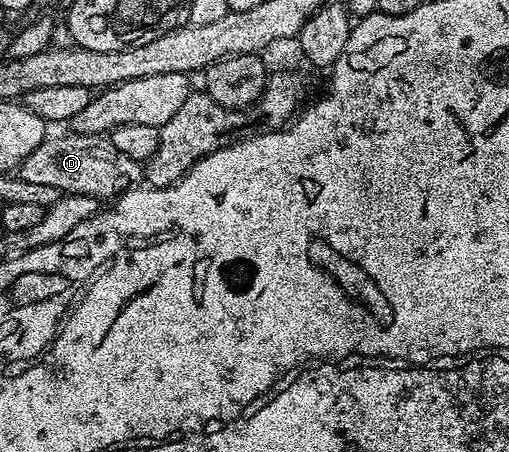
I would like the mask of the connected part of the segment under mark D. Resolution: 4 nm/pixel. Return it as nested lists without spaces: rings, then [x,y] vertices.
[[[67,131],[66,136],[51,135],[43,144],[36,146],[16,172],[24,182],[56,186],[61,194],[95,196],[99,202],[117,198],[143,179],[144,168],[139,161],[120,154],[105,135],[89,136],[83,132]]]

